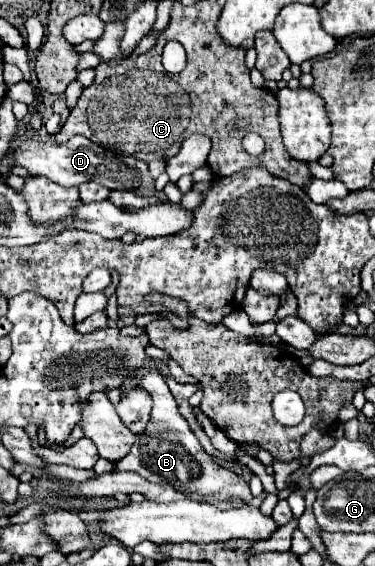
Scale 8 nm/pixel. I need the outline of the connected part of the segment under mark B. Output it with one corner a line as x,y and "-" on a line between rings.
143,368
139,370
139,386
145,388
153,396
153,410
151,410
151,420
145,430
145,438
137,438
135,446
131,448
131,454
127,458
117,462
119,472
131,470
143,476
149,482
155,484
169,484
175,490
187,494
187,496
211,496
217,500
231,500
231,498
241,498
245,502
251,502
251,490
249,484
243,476
219,466
199,444
195,434
191,432
189,424
185,418
179,414
177,404
159,374
159,370
153,368

